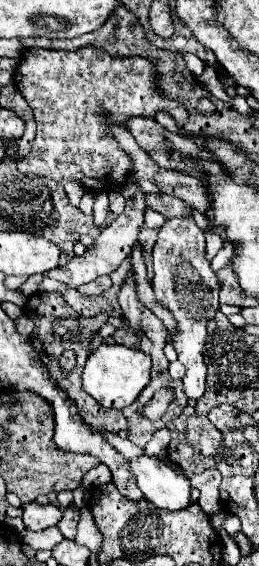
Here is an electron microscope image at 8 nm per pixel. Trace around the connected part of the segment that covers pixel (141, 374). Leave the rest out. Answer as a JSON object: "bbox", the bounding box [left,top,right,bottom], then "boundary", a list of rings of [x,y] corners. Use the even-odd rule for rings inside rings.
{"bbox":[82,344,152,410],"boundary":[[[118,344],[100,346],[86,360],[86,366],[82,372],[82,388],[102,408],[122,410],[124,406],[132,404],[136,400],[136,396],[146,388],[146,384],[150,382],[150,368],[152,368],[152,362],[150,362],[148,354],[144,354],[136,348],[126,348],[126,346],[118,346]]]}

